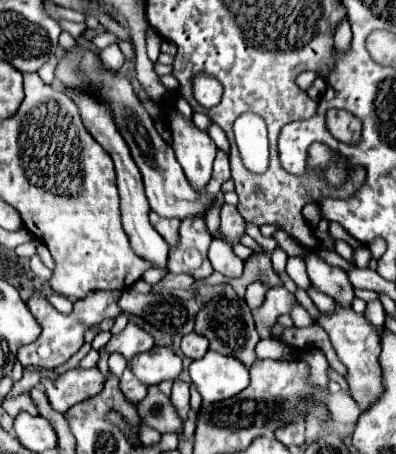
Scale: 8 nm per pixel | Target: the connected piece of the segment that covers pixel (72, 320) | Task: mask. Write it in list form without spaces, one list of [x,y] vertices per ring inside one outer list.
[[[95,291],[95,293],[91,293],[91,297],[85,297],[85,299],[75,301],[75,307],[73,307],[73,311],[71,311],[69,315],[59,313],[59,311],[57,311],[45,297],[41,297],[41,295],[31,297],[27,305],[29,305],[33,317],[37,319],[37,323],[41,325],[43,331],[41,331],[41,335],[39,335],[37,341],[33,341],[31,345],[25,345],[25,347],[19,349],[17,359],[21,361],[21,365],[23,365],[23,367],[35,365],[35,367],[47,367],[47,369],[51,369],[51,367],[59,367],[59,365],[67,363],[67,361],[81,349],[81,345],[85,343],[83,335],[85,335],[85,331],[87,331],[89,327],[93,327],[93,325],[97,325],[97,323],[101,323],[101,321],[105,321],[105,319],[115,319],[115,317],[121,313],[119,307],[117,307],[117,295],[121,295],[121,293]]]

